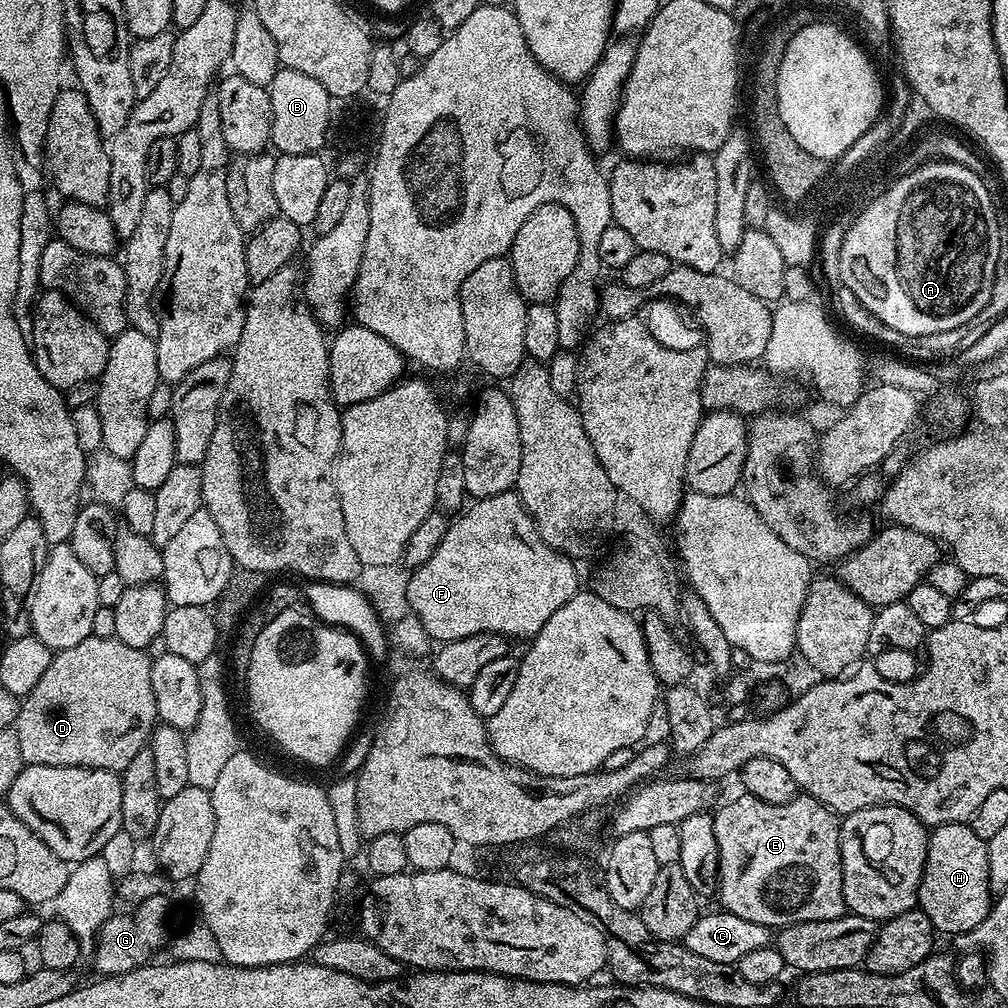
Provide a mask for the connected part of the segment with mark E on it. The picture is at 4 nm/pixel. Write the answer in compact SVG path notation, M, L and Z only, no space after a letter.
M740 794L737 800L724 804L720 809L715 809L714 838L718 842L720 851L720 874L718 877L719 907L730 914L738 914L738 918L747 918L749 922L758 922L762 926L773 930L779 930L788 924L798 922L814 922L815 920L829 920L845 915L846 909L842 898L842 856L840 854L840 825L841 817L833 812L827 804L818 802L807 794L798 794L790 802L785 804L771 804L762 802L762 798L754 798L747 794Z

